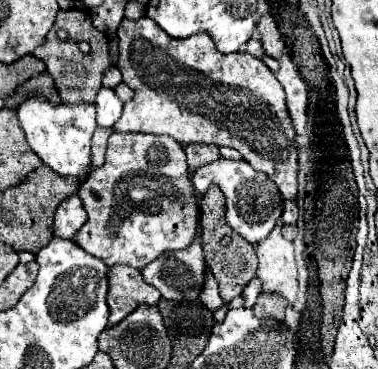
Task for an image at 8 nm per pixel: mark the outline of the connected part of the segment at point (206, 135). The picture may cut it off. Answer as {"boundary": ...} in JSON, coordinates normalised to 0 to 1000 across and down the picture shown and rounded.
{"boundary":[[[376,43],[370,54],[323,54],[312,76],[312,184],[323,217],[354,244],[354,266],[328,282],[317,325],[302,336],[307,358],[381,358],[444,363],[476,390],[571,390],[624,401],[640,428],[677,461],[709,472],[730,493],[757,542],[778,542],[788,520],[788,407],[778,379],[778,341],[757,298],[751,238],[714,195],[714,184],[651,141],[587,146],[561,119],[550,92],[519,92],[487,108],[444,98],[407,54]]]}

